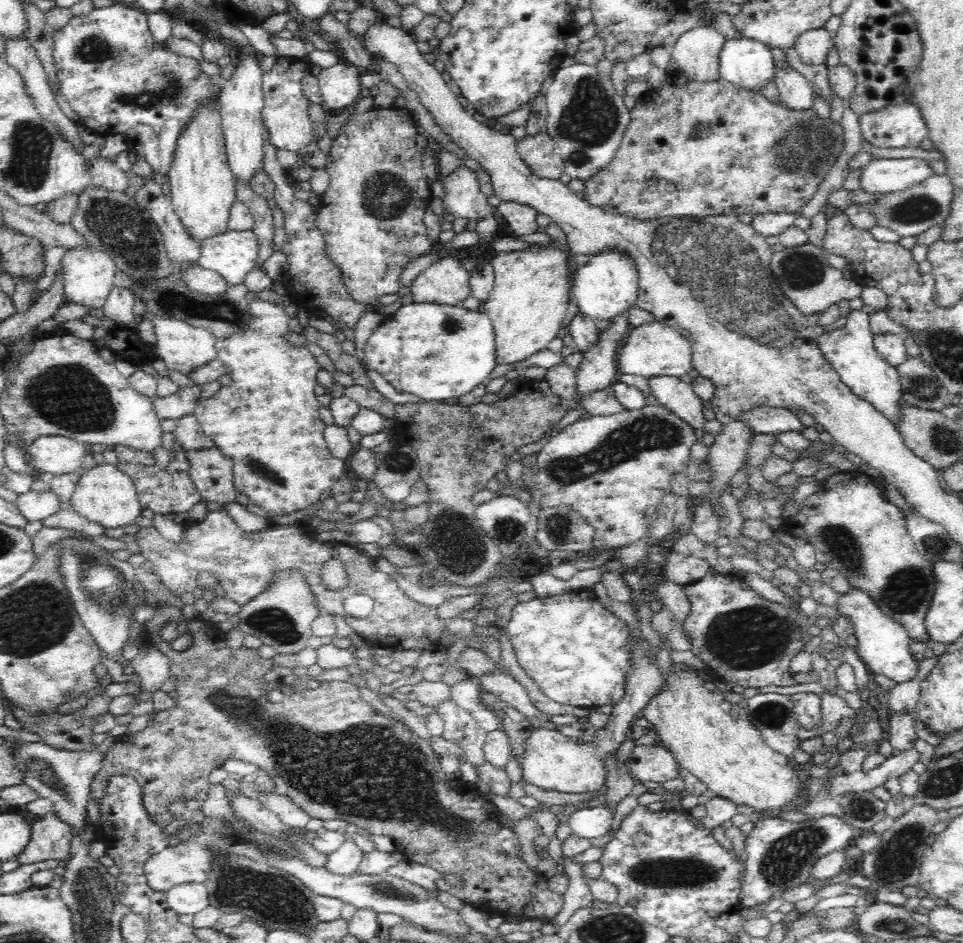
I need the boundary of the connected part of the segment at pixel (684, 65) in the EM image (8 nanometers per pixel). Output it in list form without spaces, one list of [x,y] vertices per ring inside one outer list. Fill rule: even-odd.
[[[710,25],[695,27],[680,36],[671,50],[674,62],[682,74],[696,83],[716,83],[723,79],[720,70],[720,53],[725,40]]]

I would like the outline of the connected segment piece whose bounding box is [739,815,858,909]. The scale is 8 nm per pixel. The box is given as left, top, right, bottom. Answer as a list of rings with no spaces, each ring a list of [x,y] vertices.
[[[824,815],[801,823],[778,816],[760,818],[744,840],[747,858],[739,878],[739,908],[750,909],[768,902],[787,888],[808,883],[808,868],[814,858],[826,852],[845,851],[853,844],[857,834],[836,815]]]

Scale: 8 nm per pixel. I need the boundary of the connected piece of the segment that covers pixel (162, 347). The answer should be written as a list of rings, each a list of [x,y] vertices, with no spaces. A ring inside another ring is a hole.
[[[147,313],[144,319],[152,322],[153,336],[156,338],[155,356],[162,359],[168,368],[186,374],[188,370],[216,358],[216,349],[214,349],[216,337],[208,329],[198,328],[184,321],[156,314]]]

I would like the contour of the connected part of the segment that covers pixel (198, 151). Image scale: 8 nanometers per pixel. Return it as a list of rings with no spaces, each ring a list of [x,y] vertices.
[[[208,75],[208,89],[181,125],[173,151],[171,168],[167,173],[170,183],[171,204],[180,221],[200,240],[216,232],[224,232],[229,211],[235,198],[235,177],[230,169],[226,151],[224,128],[220,114],[219,92],[224,79],[221,75]]]

